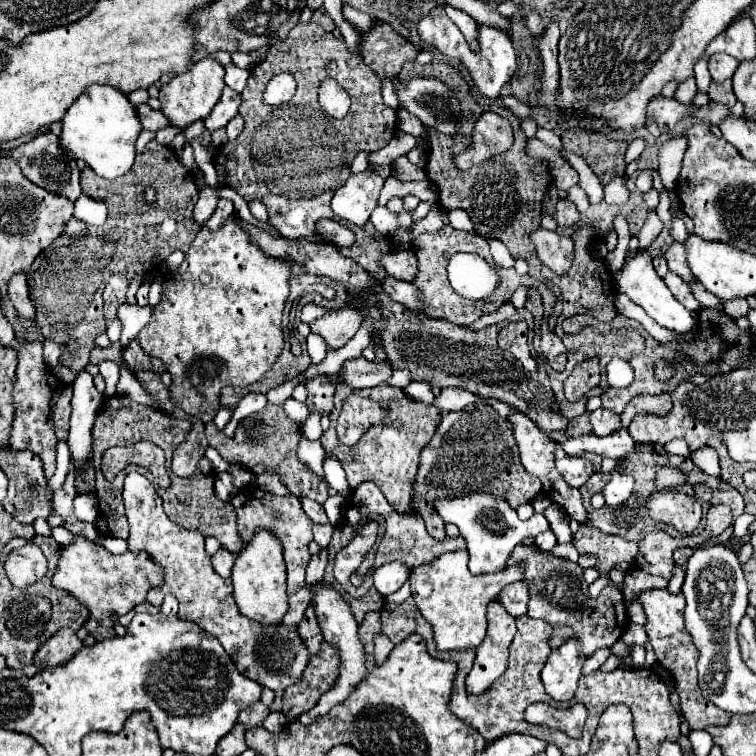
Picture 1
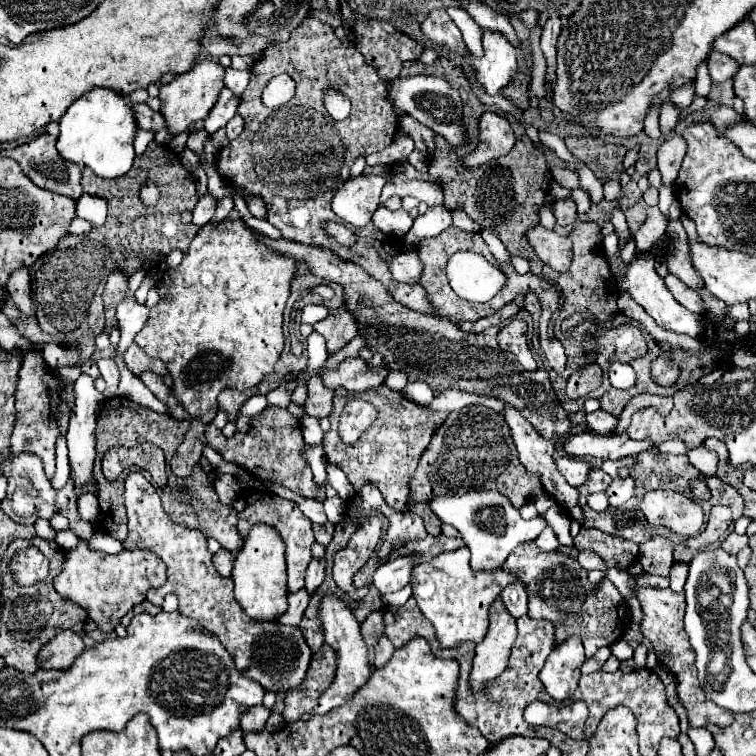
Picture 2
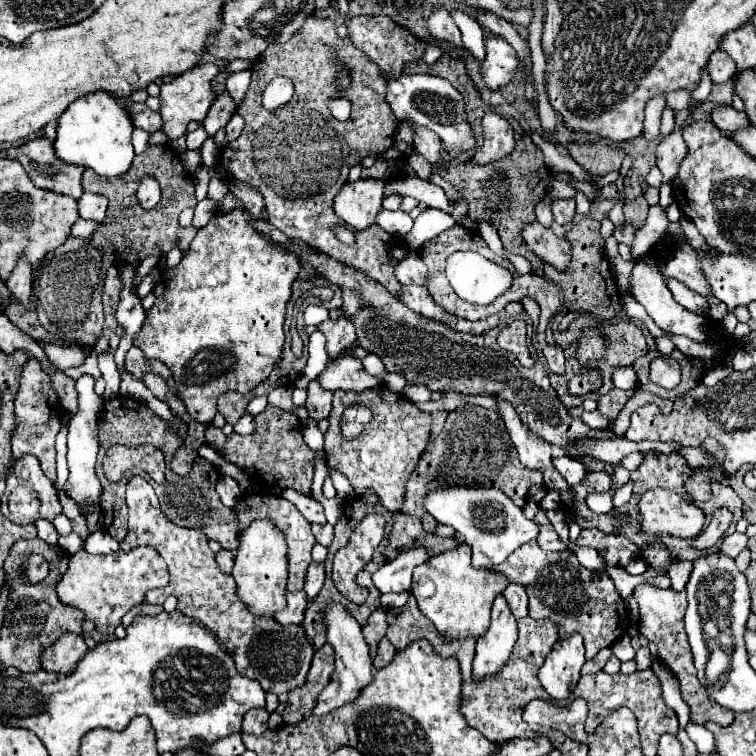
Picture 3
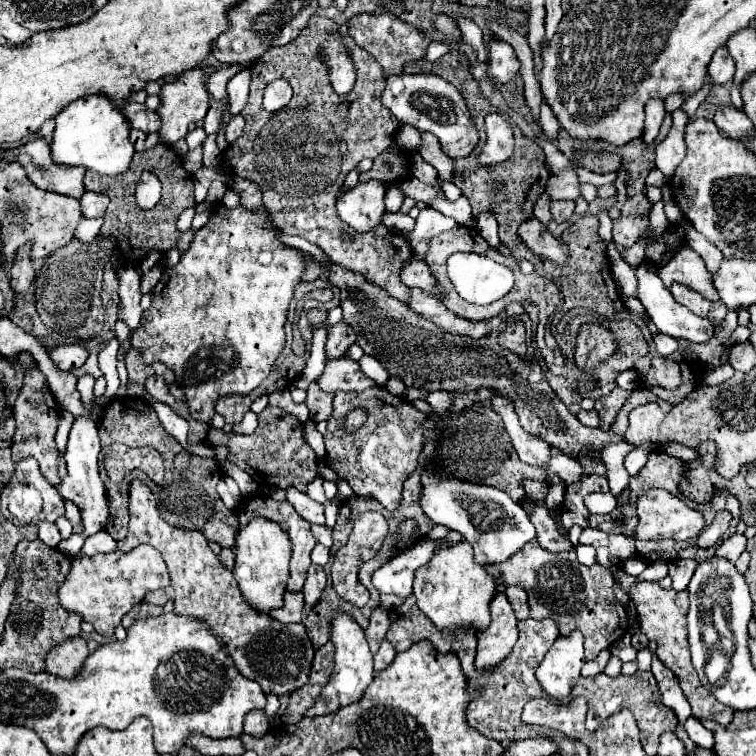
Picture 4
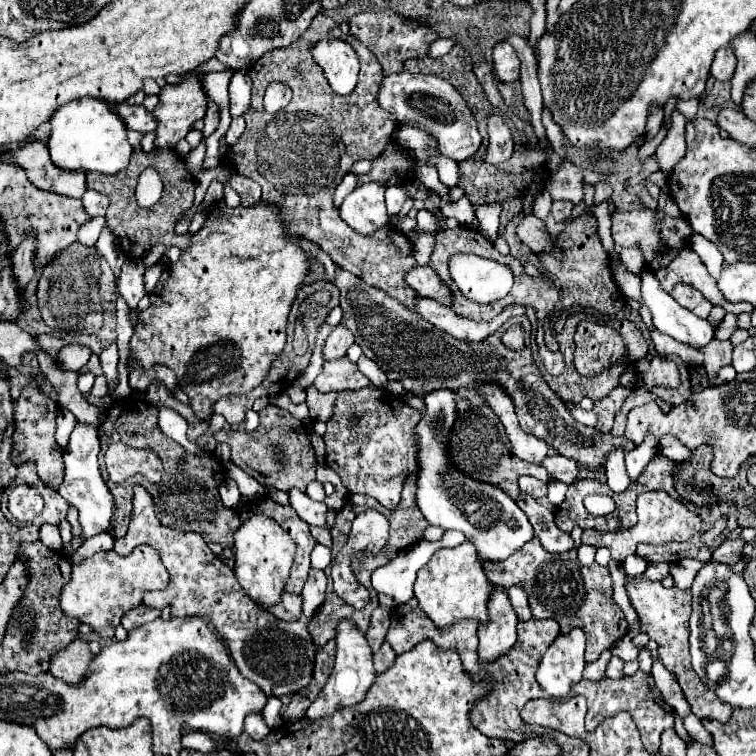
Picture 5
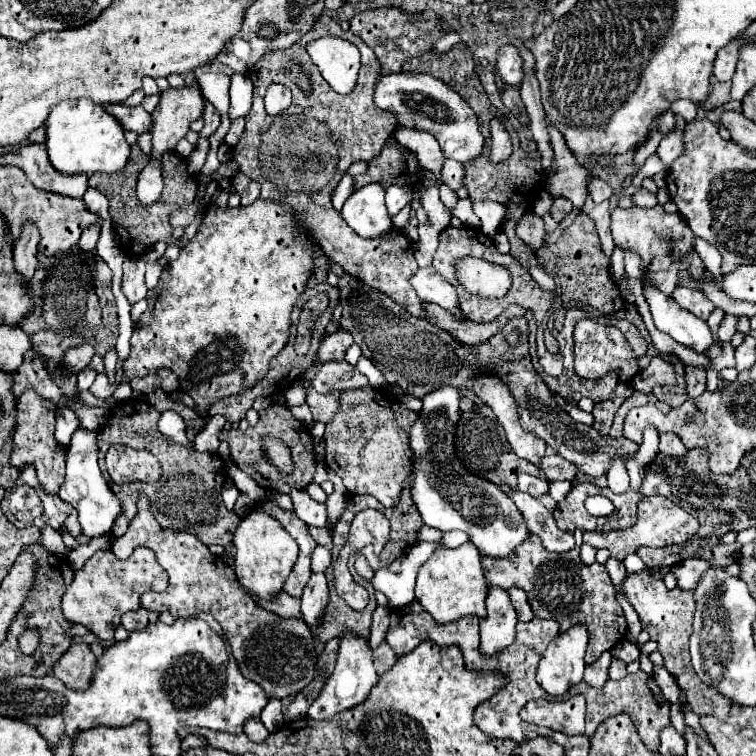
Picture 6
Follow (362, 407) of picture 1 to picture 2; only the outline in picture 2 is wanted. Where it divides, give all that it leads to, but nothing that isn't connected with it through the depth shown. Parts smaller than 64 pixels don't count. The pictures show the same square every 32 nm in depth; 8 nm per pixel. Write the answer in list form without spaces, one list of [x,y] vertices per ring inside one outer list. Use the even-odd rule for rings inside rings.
[[[350,400],[340,416],[340,424],[338,424],[340,438],[346,444],[356,442],[360,434],[374,422],[374,418],[376,418],[374,406],[370,406],[364,400]]]

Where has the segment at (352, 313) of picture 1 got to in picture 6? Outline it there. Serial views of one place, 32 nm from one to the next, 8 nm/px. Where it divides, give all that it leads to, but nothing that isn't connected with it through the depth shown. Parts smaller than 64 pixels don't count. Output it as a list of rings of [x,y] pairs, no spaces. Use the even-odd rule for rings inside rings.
[[[338,330],[336,334],[330,334],[328,338],[324,338],[322,346],[318,348],[316,358],[320,362],[332,362],[332,360],[344,360],[344,352],[346,348],[352,344],[352,334],[346,330]]]

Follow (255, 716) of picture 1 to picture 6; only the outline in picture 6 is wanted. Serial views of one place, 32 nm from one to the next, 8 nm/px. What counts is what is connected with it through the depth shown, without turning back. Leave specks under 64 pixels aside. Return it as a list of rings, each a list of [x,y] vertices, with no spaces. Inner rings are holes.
[[[260,718],[248,719],[244,724],[244,733],[248,734],[248,738],[254,740],[254,742],[262,742],[262,740],[268,738],[268,730],[264,728]]]

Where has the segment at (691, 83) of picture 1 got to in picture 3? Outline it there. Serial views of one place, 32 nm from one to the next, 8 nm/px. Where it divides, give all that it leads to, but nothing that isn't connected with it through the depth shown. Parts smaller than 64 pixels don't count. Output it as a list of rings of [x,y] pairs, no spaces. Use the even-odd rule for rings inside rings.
[[[680,89],[667,94],[666,105],[673,110],[680,110],[688,107],[691,93]]]

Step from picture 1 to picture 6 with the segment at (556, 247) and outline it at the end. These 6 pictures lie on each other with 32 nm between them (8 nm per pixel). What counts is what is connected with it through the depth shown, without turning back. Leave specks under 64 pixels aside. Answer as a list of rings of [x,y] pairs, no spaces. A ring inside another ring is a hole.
[[[526,212],[518,226],[516,226],[516,234],[520,240],[524,240],[532,250],[538,250],[544,246],[544,236],[546,236],[546,230],[544,230],[544,222],[538,214],[534,212]]]

